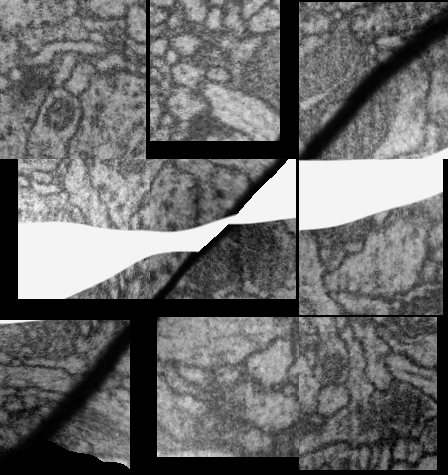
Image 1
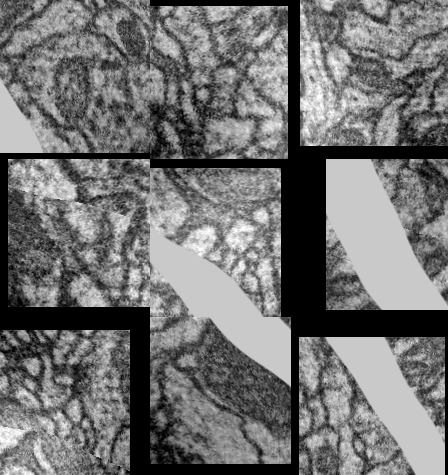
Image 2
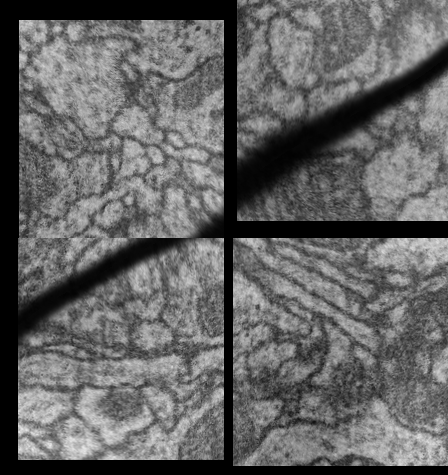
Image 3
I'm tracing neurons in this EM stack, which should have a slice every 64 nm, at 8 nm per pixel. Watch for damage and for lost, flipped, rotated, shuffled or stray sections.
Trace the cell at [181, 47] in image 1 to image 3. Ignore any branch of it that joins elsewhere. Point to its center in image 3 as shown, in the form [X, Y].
[213, 203]

